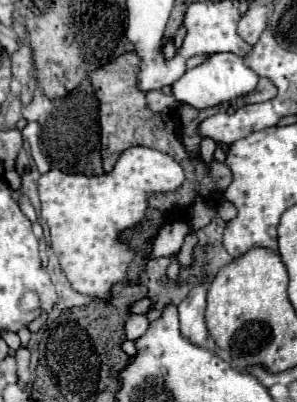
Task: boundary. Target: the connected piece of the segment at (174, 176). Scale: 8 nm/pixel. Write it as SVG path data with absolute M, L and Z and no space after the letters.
M152 147L126 149L110 173L64 173L54 167L40 177L40 215L50 227L50 247L76 293L102 301L110 299L112 287L126 277L128 265L136 255L122 235L142 223L152 193L176 191L182 181L180 163Z

